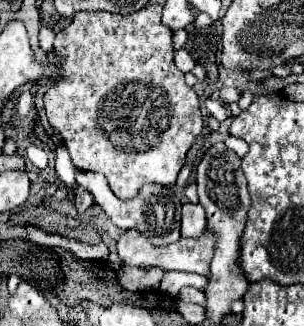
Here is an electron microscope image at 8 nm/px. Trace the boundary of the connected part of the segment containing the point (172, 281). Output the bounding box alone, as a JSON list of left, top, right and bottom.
[162,271,206,295]

